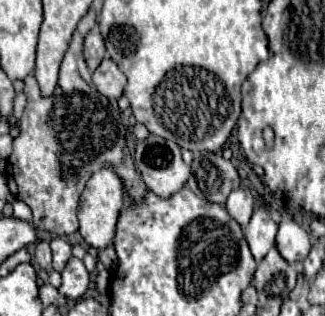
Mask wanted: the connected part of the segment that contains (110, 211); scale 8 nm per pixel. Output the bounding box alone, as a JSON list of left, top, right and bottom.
[78,167,124,249]

